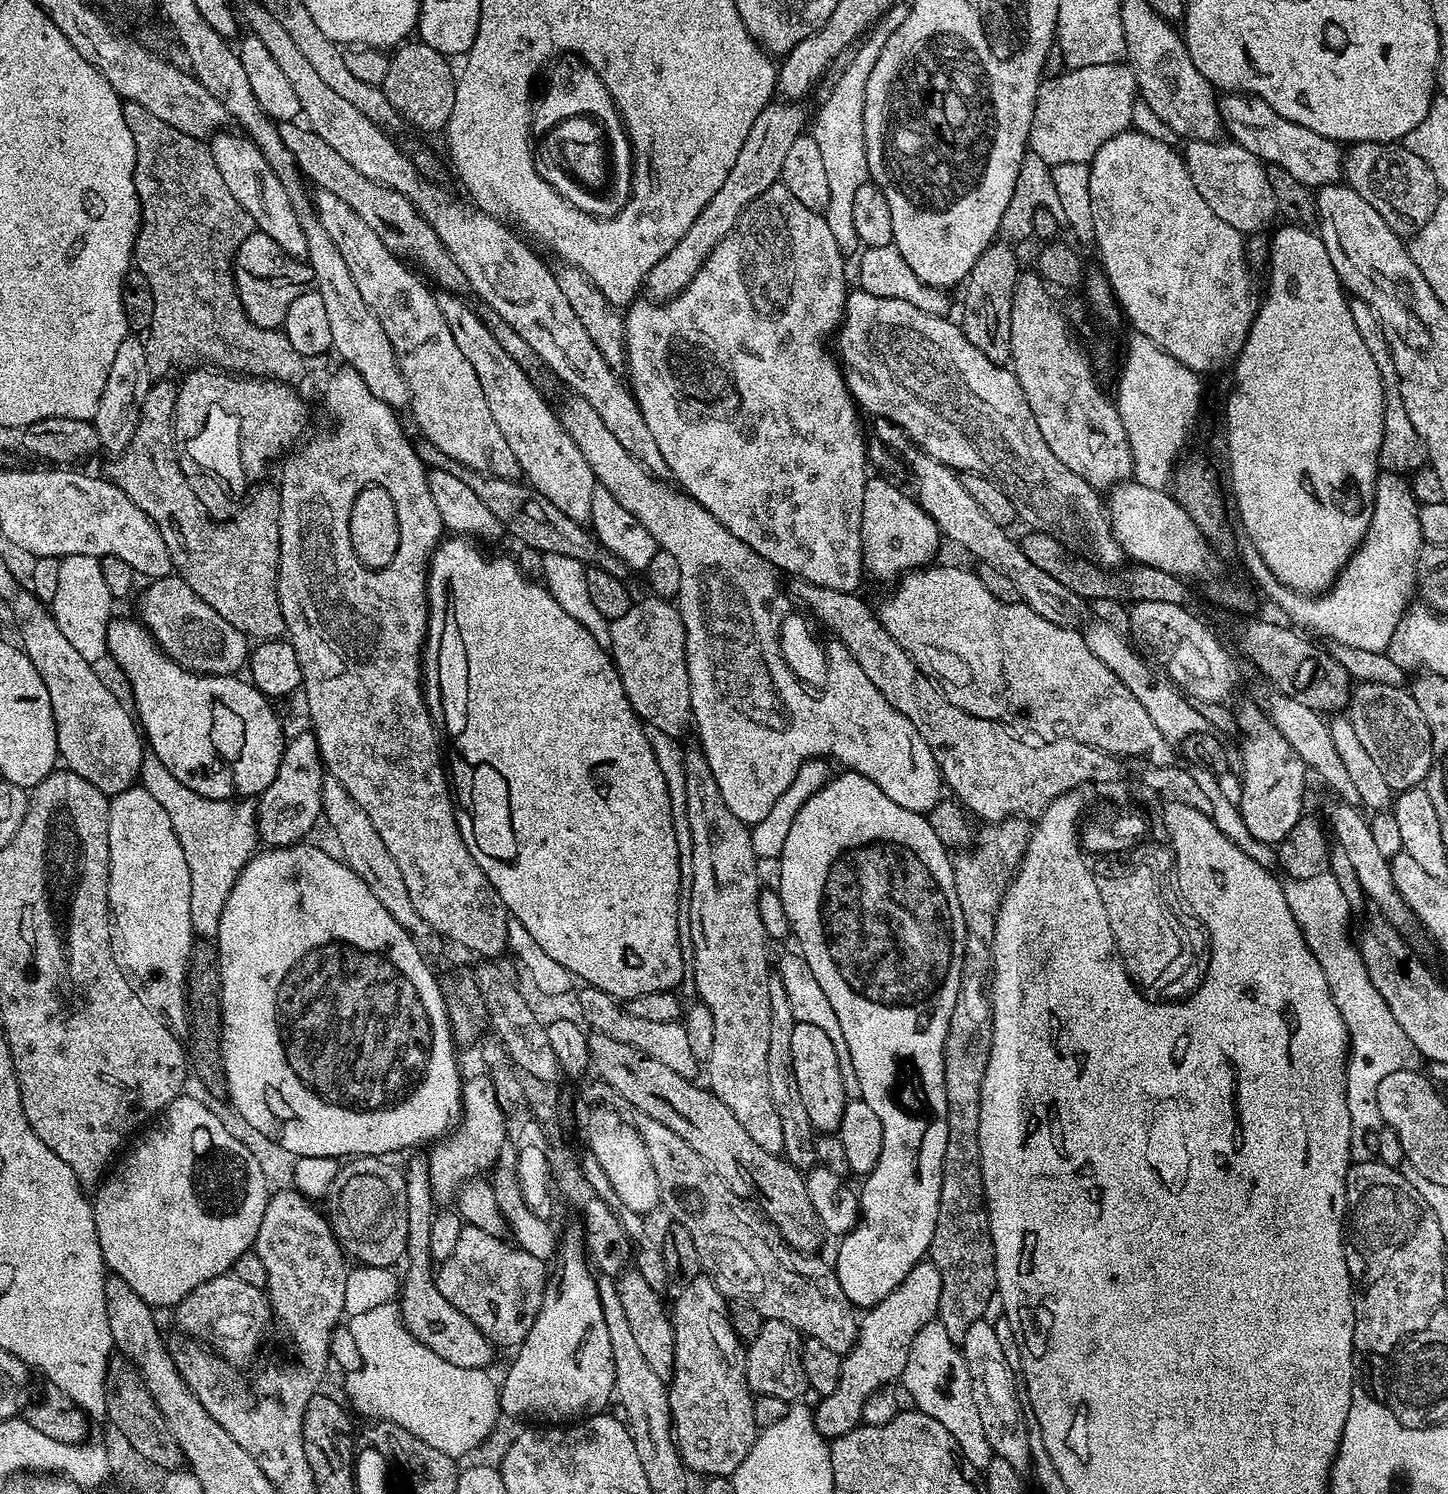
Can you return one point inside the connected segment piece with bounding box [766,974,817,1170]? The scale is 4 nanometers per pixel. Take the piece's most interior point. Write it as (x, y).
(798, 1138)

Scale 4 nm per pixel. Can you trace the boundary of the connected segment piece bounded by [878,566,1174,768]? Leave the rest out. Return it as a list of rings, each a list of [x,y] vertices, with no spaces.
[[[925,566],[914,572],[903,573],[895,581],[894,587],[896,589],[881,602],[880,608],[878,604],[878,615],[882,626],[886,626],[886,630],[890,630],[890,638],[894,638],[894,642],[898,642],[898,646],[902,646],[902,650],[906,650],[906,654],[912,656],[912,661],[939,684],[954,706],[966,710],[966,714],[974,714],[978,718],[997,720],[1000,724],[1007,724],[1009,729],[1019,730],[1021,733],[1033,732],[1036,735],[1033,737],[1043,738],[1048,742],[1053,740],[1082,742],[1092,748],[1099,748],[1100,751],[1107,752],[1112,758],[1116,758],[1116,756],[1141,756],[1152,768],[1167,768],[1173,763],[1173,745],[1166,738],[1162,738],[1158,726],[1154,726],[1154,722],[1150,722],[1150,714],[1146,714],[1142,702],[1138,702],[1138,698],[1134,698],[1134,694],[1130,694],[1130,690],[1126,690],[1126,686],[1122,686],[1122,682],[1114,674],[1114,670],[1110,670],[1110,666],[1105,666],[1090,651],[1090,646],[1086,646],[1083,631],[1048,622],[1046,618],[1042,618],[1042,614],[1034,614],[1034,610],[1030,610],[1028,605],[1023,602],[1007,604],[994,598],[994,594],[990,594],[990,590],[986,590],[986,586],[982,586],[979,575],[975,571],[967,572],[964,568],[936,567]]]

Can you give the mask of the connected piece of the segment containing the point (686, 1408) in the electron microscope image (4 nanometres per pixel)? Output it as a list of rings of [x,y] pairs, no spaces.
[[[701,1274],[689,1284],[679,1289],[680,1297],[676,1305],[670,1308],[670,1317],[674,1334],[676,1361],[673,1374],[668,1384],[668,1401],[672,1411],[672,1431],[676,1437],[676,1445],[684,1467],[689,1473],[701,1472],[701,1477],[731,1477],[732,1473],[742,1466],[742,1458],[750,1454],[750,1446],[754,1446],[758,1429],[754,1418],[756,1401],[752,1388],[748,1385],[746,1362],[748,1354],[732,1324],[728,1321],[728,1305],[726,1297],[718,1290],[718,1286],[707,1274]]]

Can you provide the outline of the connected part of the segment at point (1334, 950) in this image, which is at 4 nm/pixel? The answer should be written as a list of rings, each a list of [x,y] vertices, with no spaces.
[[[1326,871],[1305,880],[1285,879],[1283,886],[1290,914],[1294,914],[1306,938],[1306,946],[1310,946],[1314,958],[1318,958],[1322,966],[1322,974],[1326,974],[1326,986],[1330,986],[1334,1006],[1338,1006],[1338,1014],[1342,1014],[1350,1037],[1348,1062],[1344,1069],[1346,1110],[1350,1110],[1352,1159],[1359,1162],[1366,1156],[1363,1148],[1364,1132],[1379,1129],[1382,1124],[1378,1110],[1378,1082],[1382,1082],[1386,1074],[1394,1074],[1394,1070],[1409,1067],[1411,1060],[1408,1059],[1414,1056],[1414,1049],[1402,1026],[1394,1022],[1390,1006],[1382,1002],[1382,994],[1378,994],[1374,982],[1368,977],[1359,947],[1353,941],[1352,944],[1348,941],[1350,911],[1346,897],[1332,873]]]

